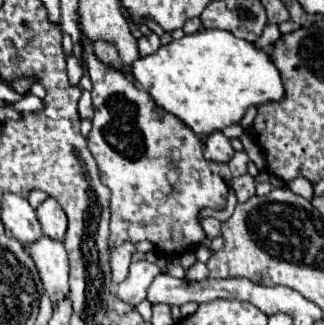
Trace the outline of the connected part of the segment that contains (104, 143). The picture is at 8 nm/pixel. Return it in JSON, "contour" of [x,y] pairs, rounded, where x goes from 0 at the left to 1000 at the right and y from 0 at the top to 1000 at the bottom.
{"contour":[[[250,105],[250,117],[256,117],[256,160],[262,160],[262,191],[269,191],[269,209],[275,209],[275,234],[281,234],[281,252],[287,252],[287,277],[281,277],[281,295],[287,295],[287,326],[293,326],[293,357],[287,357],[287,400],[281,400],[281,412],[275,412],[275,425],[269,425],[269,437],[275,437],[275,462],[281,462],[281,474],[287,474],[287,486],[293,486],[293,498],[299,498],[299,511],[306,511],[306,523],[312,523],[312,560],[343,585],[343,763],[355,763],[355,757],[373,757],[380,745],[435,745],[435,738],[460,738],[503,788],[565,788],[565,782],[583,775],[583,769],[596,769],[602,763],[602,751],[614,751],[627,732],[633,732],[633,720],[627,720],[627,702],[620,702],[620,689],[608,683],[608,652],[614,652],[614,640],[657,640],[657,646],[688,646],[694,640],[694,628],[701,628],[701,566],[694,566],[694,554],[682,548],[682,535],[676,535],[676,505],[664,505],[664,498],[645,498],[645,492],[633,492],[627,480],[614,480],[617,465],[593,468],[590,452],[620,452],[627,440],[617,425],[583,394],[583,388],[571,388],[552,363],[540,363],[540,357],[528,357],[528,351],[515,351],[503,332],[491,332],[466,302],[460,302],[460,289],[448,283],[448,277],[435,277],[435,271],[423,271],[417,265],[417,252],[410,246],[398,246],[373,215],[361,215],[361,209],[349,209],[349,203],[330,203],[324,191],[312,191],[299,172],[293,172],[293,160],[287,160],[287,135],[269,123],[269,111],[262,105]]]}

